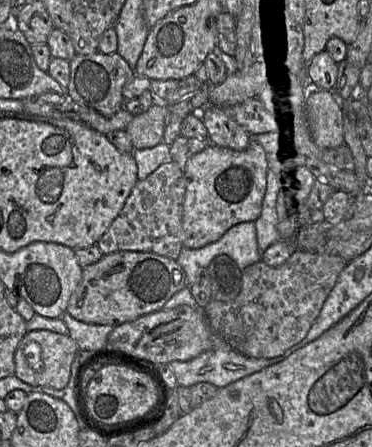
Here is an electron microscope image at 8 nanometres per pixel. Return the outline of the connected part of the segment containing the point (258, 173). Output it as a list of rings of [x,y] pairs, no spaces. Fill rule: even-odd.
[[[253,141],[243,151],[211,144],[189,158],[183,171],[186,180],[182,213],[183,247],[202,248],[219,240],[236,224],[255,222],[262,210],[267,170],[267,154],[259,143]]]

